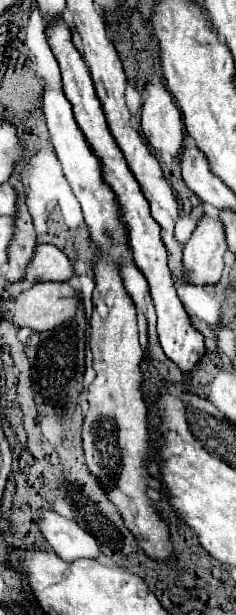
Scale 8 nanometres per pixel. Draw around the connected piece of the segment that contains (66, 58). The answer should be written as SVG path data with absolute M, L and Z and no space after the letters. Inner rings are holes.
M62 16L52 18L46 22L46 38L48 44L60 64L60 72L62 72L62 82L64 82L64 94L70 100L72 108L74 108L74 118L86 138L86 142L90 144L92 152L98 156L98 160L102 162L102 176L104 182L110 186L110 190L116 194L118 200L118 212L120 218L128 230L128 246L132 250L134 256L134 264L138 266L138 270L144 274L144 278L150 284L150 294L156 306L156 314L158 314L158 336L160 336L160 344L162 350L166 352L166 356L176 362L182 372L190 372L198 360L204 356L204 338L200 332L196 332L188 320L188 314L180 302L180 298L176 296L176 288L174 288L174 280L172 280L172 272L168 268L168 252L166 246L160 238L160 226L158 222L152 218L150 214L150 206L148 200L144 198L134 174L130 172L124 154L120 152L116 140L112 138L100 100L96 96L92 78L90 78L90 70L82 58L82 54L76 50L76 46L72 44L72 32L68 28L68 24L64 22Z

